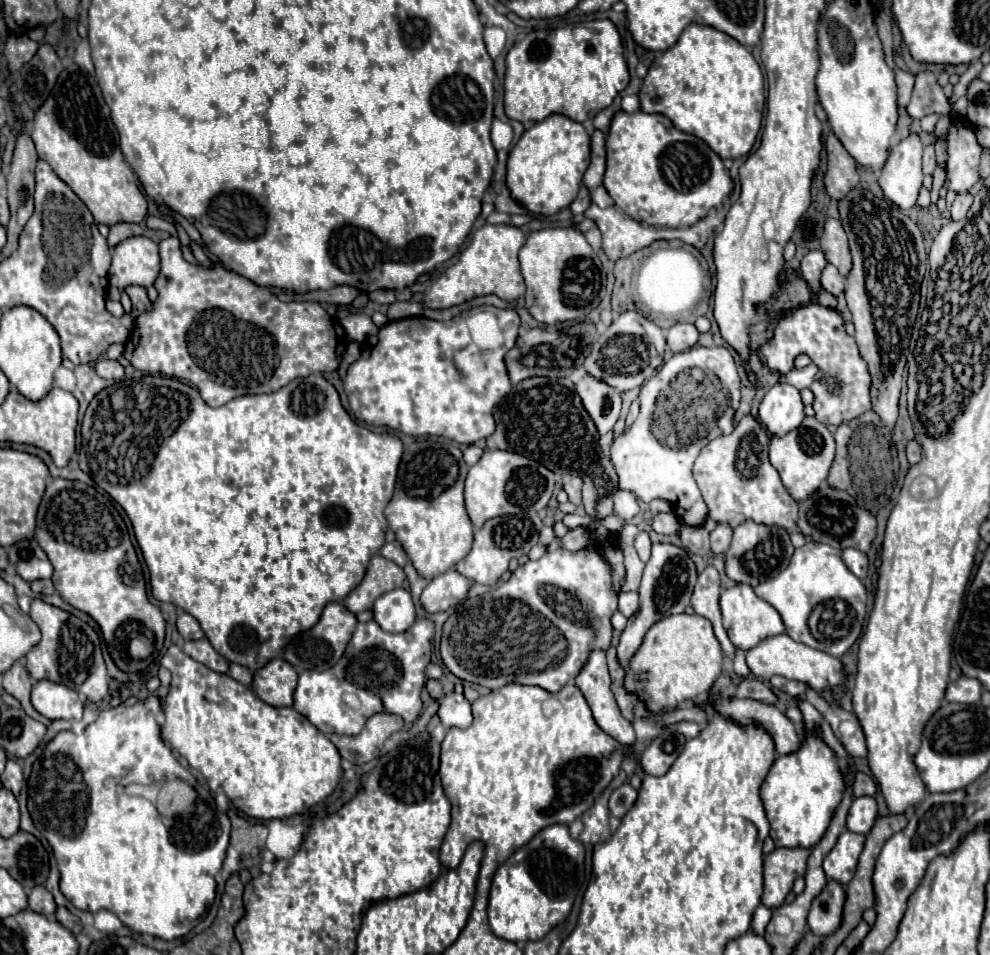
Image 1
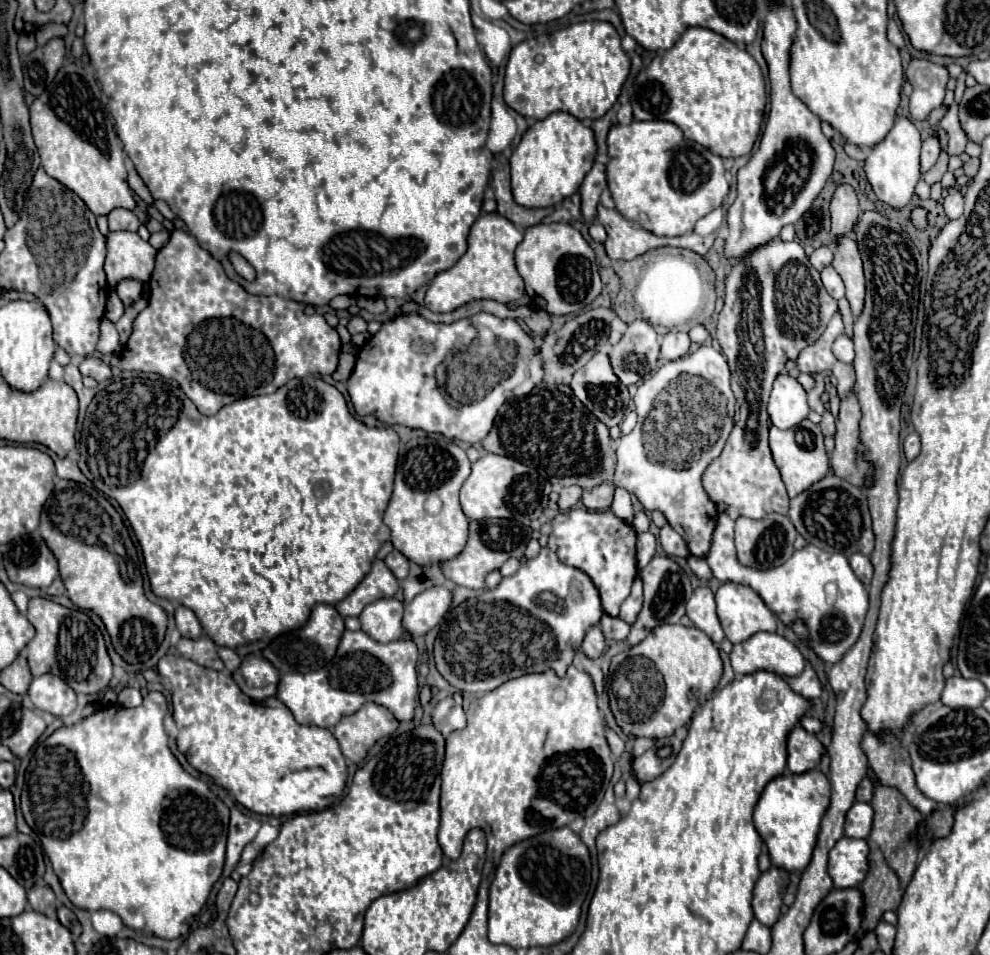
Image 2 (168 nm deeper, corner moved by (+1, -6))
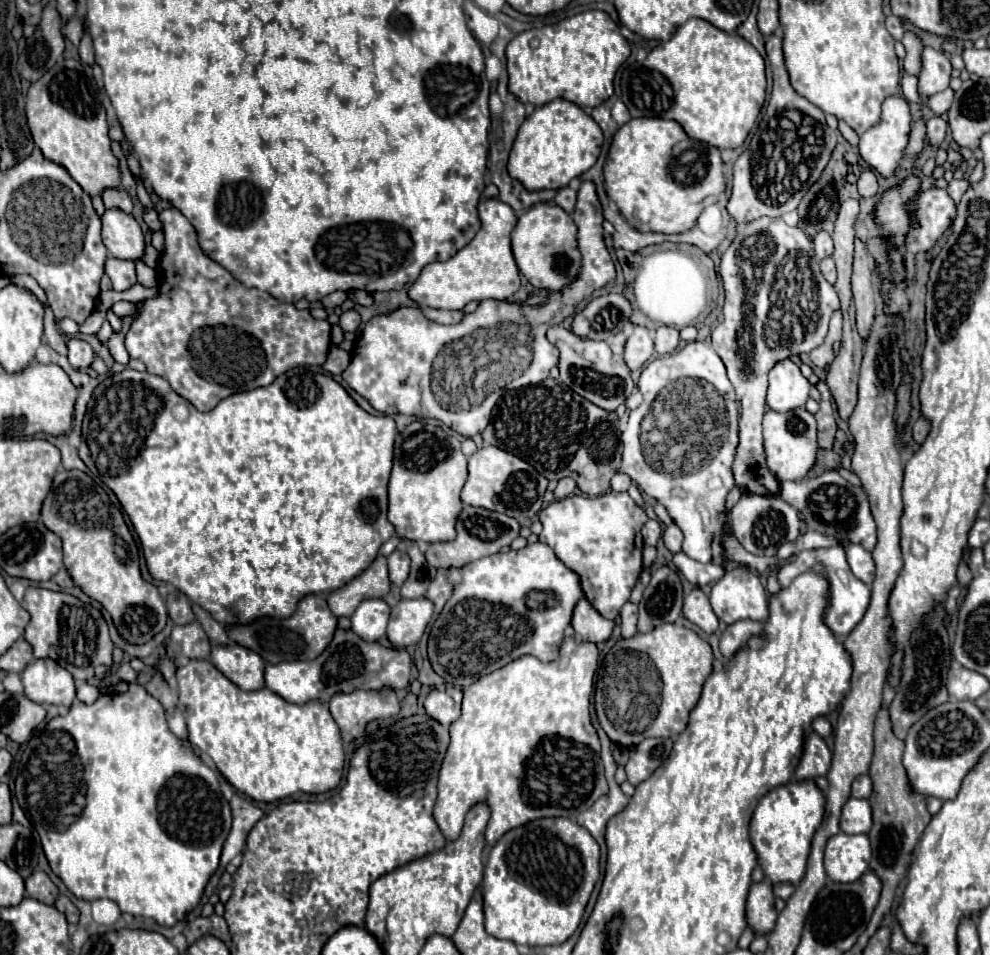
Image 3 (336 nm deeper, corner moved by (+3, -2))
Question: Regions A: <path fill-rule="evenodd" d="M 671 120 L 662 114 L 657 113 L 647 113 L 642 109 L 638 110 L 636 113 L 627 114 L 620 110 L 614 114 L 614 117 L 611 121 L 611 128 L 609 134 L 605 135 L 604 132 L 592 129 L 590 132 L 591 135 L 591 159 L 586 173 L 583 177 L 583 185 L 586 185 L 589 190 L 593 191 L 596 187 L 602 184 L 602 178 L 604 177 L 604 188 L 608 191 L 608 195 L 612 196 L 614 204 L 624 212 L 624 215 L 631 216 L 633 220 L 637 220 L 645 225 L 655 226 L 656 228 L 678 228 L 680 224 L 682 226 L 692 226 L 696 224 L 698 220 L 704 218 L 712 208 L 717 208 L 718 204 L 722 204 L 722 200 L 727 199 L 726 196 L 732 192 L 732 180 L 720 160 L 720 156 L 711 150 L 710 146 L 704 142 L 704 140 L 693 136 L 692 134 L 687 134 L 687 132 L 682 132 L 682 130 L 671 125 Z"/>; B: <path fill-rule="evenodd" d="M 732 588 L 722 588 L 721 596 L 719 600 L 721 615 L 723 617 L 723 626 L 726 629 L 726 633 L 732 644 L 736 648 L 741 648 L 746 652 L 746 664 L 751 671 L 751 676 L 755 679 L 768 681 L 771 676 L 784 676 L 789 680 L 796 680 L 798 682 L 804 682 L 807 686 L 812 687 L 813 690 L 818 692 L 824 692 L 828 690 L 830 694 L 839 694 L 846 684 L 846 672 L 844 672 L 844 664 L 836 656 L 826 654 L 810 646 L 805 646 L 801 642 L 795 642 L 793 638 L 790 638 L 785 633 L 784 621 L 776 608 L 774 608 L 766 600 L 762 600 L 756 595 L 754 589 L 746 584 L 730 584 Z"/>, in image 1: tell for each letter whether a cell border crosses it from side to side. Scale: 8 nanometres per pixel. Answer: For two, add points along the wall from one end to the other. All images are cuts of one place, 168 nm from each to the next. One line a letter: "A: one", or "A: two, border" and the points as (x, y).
A: two, border (607, 135), (604, 142), (605, 170), (603, 176)
B: two, border (784, 633), (766, 637), (746, 652)

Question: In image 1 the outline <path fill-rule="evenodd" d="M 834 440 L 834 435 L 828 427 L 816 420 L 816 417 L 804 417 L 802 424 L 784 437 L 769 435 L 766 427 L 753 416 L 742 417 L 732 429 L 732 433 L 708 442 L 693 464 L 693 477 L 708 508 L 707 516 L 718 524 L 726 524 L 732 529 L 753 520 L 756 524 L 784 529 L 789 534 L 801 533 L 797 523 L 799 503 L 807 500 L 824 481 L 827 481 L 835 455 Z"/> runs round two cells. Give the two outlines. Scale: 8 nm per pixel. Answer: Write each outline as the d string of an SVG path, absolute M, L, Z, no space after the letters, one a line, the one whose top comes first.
M747 415L740 419L732 433L722 435L708 442L693 464L693 477L700 489L703 500L708 508L708 515L718 524L726 524L735 529L748 520L756 524L771 525L784 529L786 532L801 533L797 520L799 520L799 502L796 502L788 490L784 488L780 475L769 461L769 443L771 435L766 427L753 416Z
M804 417L802 424L784 437L771 436L769 461L780 475L784 488L796 502L807 500L824 481L827 481L835 455L834 440L834 435L828 427L816 420L816 417Z

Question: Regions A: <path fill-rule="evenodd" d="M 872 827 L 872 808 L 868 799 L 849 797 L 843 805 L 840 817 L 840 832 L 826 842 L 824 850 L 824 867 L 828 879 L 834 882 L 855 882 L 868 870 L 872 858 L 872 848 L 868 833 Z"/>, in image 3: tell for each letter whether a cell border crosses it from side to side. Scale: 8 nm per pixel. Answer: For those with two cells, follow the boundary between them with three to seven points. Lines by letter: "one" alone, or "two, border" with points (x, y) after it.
A: two, border (840, 831), (852, 834), (867, 834)

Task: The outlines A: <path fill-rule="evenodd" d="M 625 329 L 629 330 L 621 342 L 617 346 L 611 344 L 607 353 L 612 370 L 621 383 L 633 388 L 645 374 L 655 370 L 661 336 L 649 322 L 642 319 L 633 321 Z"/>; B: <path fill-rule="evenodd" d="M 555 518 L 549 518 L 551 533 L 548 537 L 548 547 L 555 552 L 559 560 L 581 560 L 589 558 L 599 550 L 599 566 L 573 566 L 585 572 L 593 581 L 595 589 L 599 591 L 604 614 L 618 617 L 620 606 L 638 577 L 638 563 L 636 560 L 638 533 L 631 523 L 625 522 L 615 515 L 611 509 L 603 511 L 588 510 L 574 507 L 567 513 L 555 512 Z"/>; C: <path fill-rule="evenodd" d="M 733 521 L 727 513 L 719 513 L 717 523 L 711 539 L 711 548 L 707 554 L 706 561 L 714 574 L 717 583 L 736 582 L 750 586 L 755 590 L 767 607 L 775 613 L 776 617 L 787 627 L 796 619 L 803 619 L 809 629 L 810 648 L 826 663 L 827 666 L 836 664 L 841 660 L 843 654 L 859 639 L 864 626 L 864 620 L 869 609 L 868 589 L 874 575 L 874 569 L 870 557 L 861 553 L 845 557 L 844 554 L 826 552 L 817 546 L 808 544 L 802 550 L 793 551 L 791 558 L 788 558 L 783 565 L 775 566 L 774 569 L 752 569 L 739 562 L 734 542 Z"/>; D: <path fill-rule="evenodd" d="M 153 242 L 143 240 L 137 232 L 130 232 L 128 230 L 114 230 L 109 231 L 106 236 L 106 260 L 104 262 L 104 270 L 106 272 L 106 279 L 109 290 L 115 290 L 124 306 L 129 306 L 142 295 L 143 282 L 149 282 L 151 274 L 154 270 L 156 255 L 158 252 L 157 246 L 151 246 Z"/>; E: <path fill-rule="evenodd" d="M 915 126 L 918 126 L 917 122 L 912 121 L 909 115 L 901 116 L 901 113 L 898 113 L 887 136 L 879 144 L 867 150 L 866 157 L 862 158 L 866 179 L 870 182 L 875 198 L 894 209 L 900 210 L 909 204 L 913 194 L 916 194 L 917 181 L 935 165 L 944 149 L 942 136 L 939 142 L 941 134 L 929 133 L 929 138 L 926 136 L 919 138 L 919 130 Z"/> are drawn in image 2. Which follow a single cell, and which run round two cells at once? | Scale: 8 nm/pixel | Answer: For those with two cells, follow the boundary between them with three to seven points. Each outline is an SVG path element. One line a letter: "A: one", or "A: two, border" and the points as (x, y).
A: one
B: one
C: two, border (848, 557), (847, 561), (854, 575), (866, 587)
D: two, border (142, 283), (138, 279), (129, 277), (120, 280), (115, 289)
E: two, border (923, 138), (919, 151), (919, 170), (922, 173)

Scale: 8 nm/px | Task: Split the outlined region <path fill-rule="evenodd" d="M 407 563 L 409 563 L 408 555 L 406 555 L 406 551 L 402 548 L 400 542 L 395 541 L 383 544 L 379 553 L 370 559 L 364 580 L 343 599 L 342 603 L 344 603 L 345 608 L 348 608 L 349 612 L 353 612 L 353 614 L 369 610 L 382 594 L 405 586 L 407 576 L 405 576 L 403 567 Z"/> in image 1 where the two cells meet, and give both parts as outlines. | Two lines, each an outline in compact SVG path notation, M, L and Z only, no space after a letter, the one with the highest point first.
M390 542L382 545L382 549L379 551L380 555L387 558L387 560L392 560L395 564L398 564L400 567L404 567L409 563L408 555L406 551L400 545L400 542Z
M377 553L370 559L364 580L345 596L342 603L353 614L369 610L382 594L405 586L406 579L403 567Z

